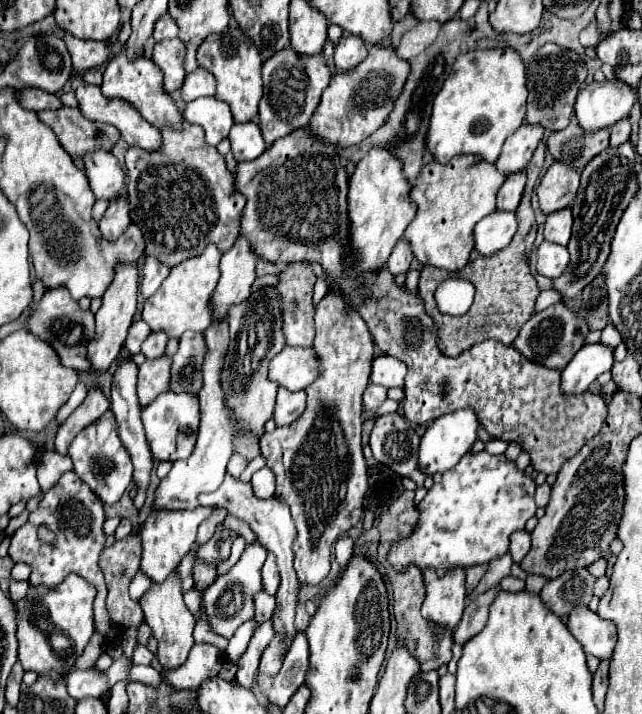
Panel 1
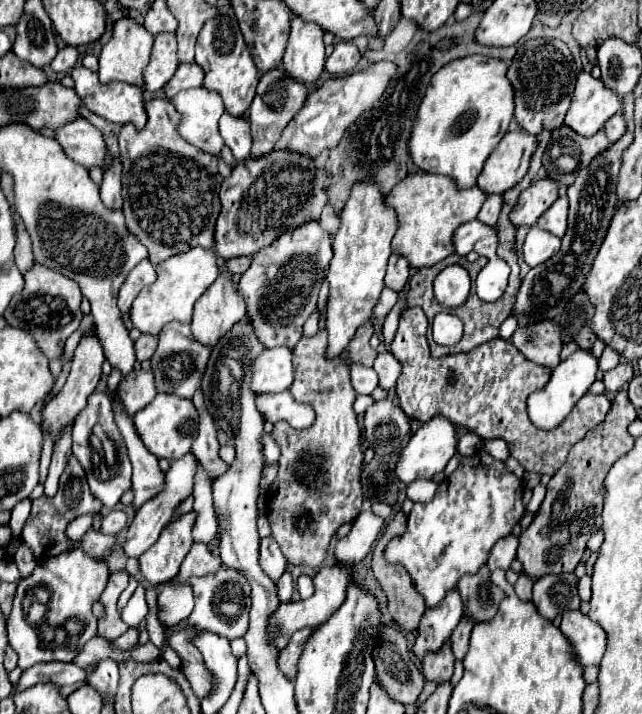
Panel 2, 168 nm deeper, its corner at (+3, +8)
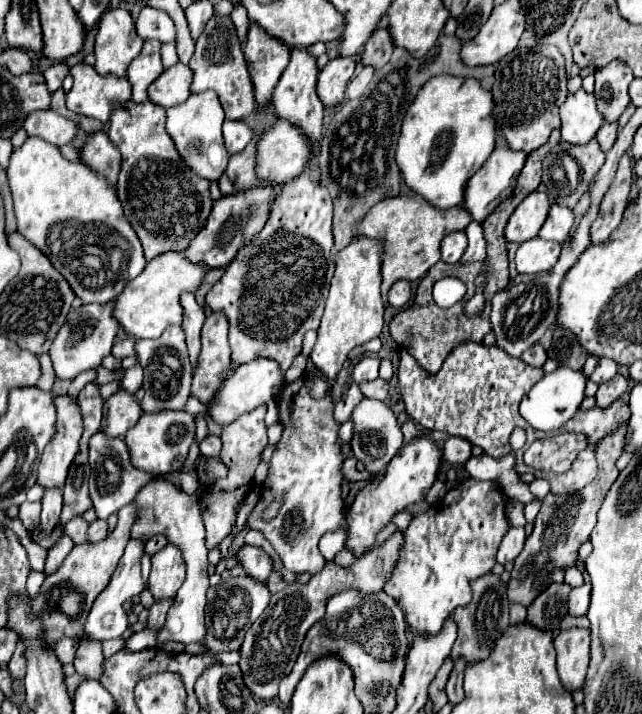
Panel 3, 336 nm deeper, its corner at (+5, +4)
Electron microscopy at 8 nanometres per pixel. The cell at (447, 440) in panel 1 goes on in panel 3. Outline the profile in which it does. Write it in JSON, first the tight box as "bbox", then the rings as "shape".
{"bbox":[347,436,443,556],"shape":[[[421,436],[405,444],[401,452],[389,462],[383,480],[377,484],[367,484],[351,504],[349,520],[347,520],[347,548],[351,548],[355,556],[361,556],[363,552],[371,550],[375,542],[375,534],[383,526],[387,526],[399,510],[427,496],[429,488],[437,480],[441,466],[443,466],[443,450],[435,444],[433,438]]]}

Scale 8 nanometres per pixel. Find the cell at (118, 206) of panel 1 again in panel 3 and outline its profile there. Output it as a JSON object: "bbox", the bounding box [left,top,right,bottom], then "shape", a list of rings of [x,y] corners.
{"bbox":[81,132,121,186],"shape":[[[105,132],[93,134],[81,156],[85,158],[85,164],[91,166],[99,176],[103,176],[111,186],[117,184],[117,176],[121,170],[121,158],[119,158],[119,150],[115,150],[115,146],[111,146],[111,140],[107,138]]]}

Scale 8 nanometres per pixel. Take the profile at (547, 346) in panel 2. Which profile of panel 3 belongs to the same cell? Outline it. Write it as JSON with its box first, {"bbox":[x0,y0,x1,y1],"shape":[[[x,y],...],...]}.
{"bbox":[521,342,547,366],"shape":[[[537,342],[537,344],[531,346],[531,350],[525,350],[525,352],[521,354],[521,360],[527,362],[527,364],[531,364],[531,366],[543,366],[545,360],[547,360],[547,352],[545,352],[543,344]]]}

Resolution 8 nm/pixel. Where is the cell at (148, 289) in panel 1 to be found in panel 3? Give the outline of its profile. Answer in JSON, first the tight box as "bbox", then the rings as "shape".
{"bbox":[49,302,121,380],"shape":[[[107,302],[105,306],[83,304],[77,310],[69,312],[67,322],[61,326],[61,330],[55,336],[55,342],[51,344],[51,350],[49,350],[55,374],[61,380],[73,380],[77,374],[81,374],[89,368],[101,366],[101,360],[107,354],[111,354],[111,346],[121,328],[113,316],[113,308],[115,308],[115,302]]]}

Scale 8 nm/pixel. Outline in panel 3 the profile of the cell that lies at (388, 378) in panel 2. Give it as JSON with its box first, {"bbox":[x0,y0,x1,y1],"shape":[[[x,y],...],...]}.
{"bbox":[359,378,389,400],"shape":[[[377,378],[373,382],[365,382],[363,386],[359,386],[361,392],[367,396],[367,398],[375,398],[375,400],[387,400],[389,396],[389,382],[383,380],[383,378]]]}

